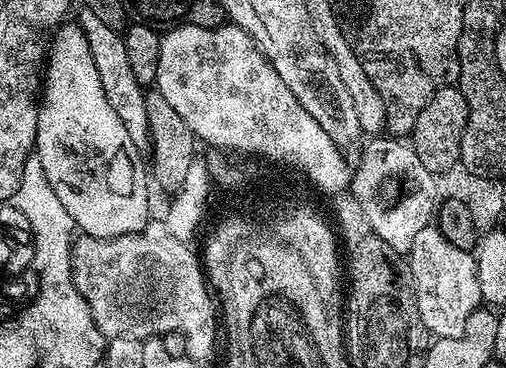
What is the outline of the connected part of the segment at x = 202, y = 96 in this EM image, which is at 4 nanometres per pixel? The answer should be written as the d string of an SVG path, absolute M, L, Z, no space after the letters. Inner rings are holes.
M176 24L169 30L172 31L168 35L165 33L160 40L154 86L162 96L166 96L170 108L174 108L174 112L178 112L182 120L186 120L201 143L206 142L209 147L220 147L245 156L259 156L272 164L285 162L288 166L297 166L318 189L334 194L333 196L349 189L348 181L352 174L348 171L347 160L340 155L343 154L341 147L336 146L334 140L326 136L318 120L314 120L314 116L310 116L310 112L302 108L298 96L290 92L286 80L282 80L282 76L245 30L231 24Z

